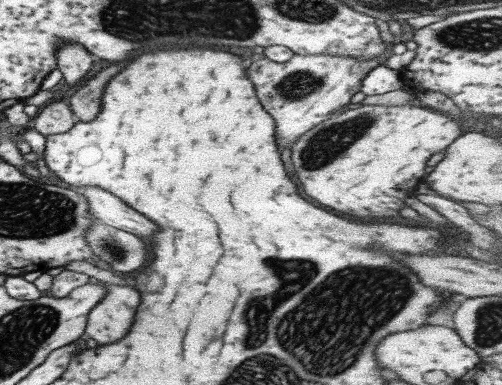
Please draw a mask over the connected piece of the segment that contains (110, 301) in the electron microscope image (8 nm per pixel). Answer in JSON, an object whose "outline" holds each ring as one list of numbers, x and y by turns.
{"outline":[[89,277,88,282,90,284,103,286,106,289,106,294,105,297,97,303,97,306,89,311,83,335,93,339,93,341,97,341,99,345,115,343,115,341,119,341,119,339,129,331,129,327,131,327,135,309,137,309,137,305,139,305,139,293,137,293,137,290,133,287,106,284,95,280,93,277]]}

